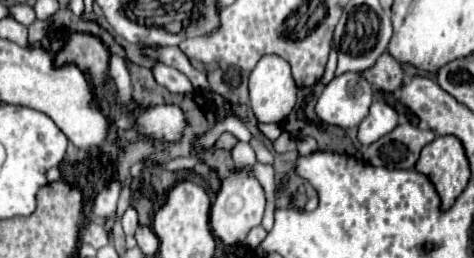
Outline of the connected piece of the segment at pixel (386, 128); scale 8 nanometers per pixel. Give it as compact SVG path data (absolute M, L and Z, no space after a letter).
M374 101L370 105L368 117L358 127L358 139L362 145L372 145L386 133L394 131L398 125L398 113L384 101Z

